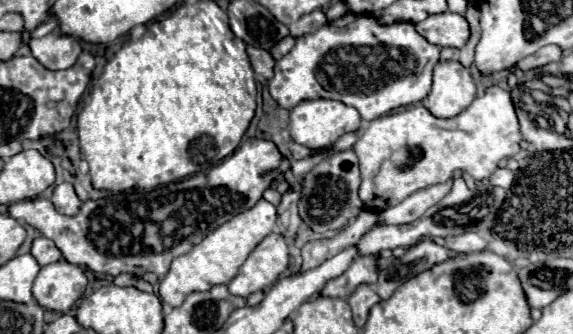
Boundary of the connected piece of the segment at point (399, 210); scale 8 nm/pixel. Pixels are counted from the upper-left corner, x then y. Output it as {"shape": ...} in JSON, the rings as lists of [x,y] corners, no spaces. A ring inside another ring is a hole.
{"shape":[[[438,184],[438,186],[432,186],[432,188],[420,190],[420,192],[412,194],[412,196],[408,196],[406,200],[402,200],[400,204],[396,204],[394,208],[380,212],[378,220],[376,220],[376,226],[414,222],[420,216],[424,216],[424,212],[428,208],[438,204],[446,194],[448,194],[448,184]]]}

